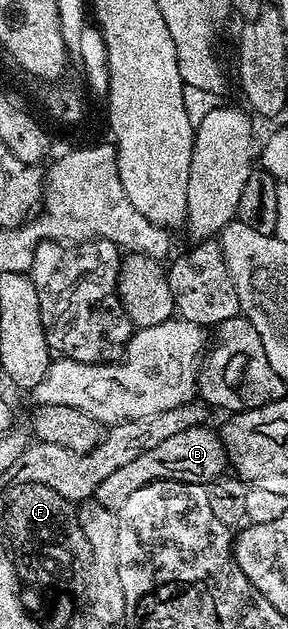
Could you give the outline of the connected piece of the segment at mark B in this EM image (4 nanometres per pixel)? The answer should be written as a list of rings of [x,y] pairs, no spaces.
[[[203,425],[184,429],[182,432],[175,434],[174,437],[169,437],[159,442],[154,448],[145,449],[142,453],[138,454],[138,457],[135,457],[134,461],[127,462],[126,465],[111,473],[110,477],[106,477],[98,485],[94,499],[103,506],[118,509],[123,505],[124,499],[130,497],[130,493],[134,493],[134,489],[142,489],[146,485],[157,483],[163,479],[173,479],[183,483],[203,483],[205,485],[211,483],[218,476],[225,474],[229,461],[228,450],[224,447],[223,438],[217,432],[215,435],[209,427],[208,425]]]

